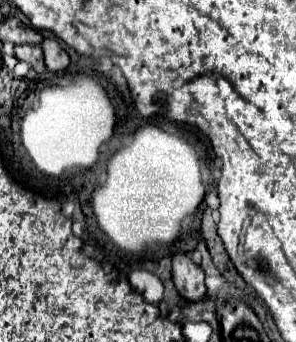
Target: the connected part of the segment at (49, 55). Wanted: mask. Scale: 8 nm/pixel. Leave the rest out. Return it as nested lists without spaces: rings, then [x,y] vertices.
[[[44,38],[40,46],[42,46],[42,52],[44,52],[44,62],[46,62],[46,68],[48,68],[48,70],[58,72],[58,70],[64,70],[64,68],[70,64],[68,54],[60,48],[58,40],[54,40],[54,38]]]

